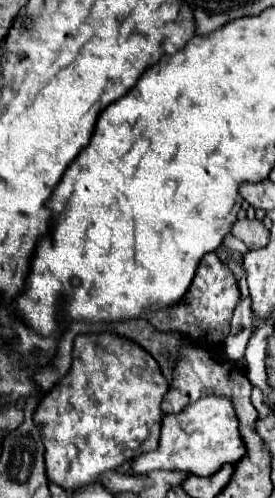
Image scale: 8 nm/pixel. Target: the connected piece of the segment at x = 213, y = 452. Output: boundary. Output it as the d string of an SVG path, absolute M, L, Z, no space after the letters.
M207 396L179 414L165 414L161 422L159 448L155 452L141 454L131 462L135 474L147 474L153 470L179 470L195 476L213 476L223 464L235 464L243 458L245 446L237 432L237 418L231 402L219 396Z

